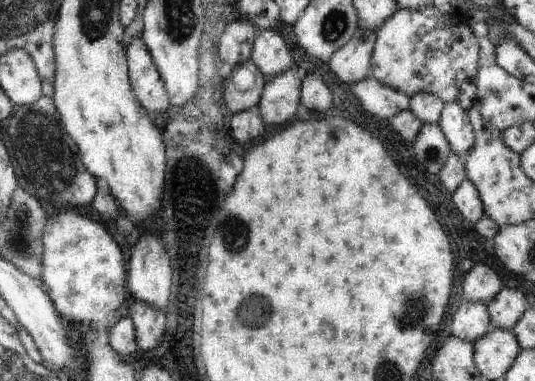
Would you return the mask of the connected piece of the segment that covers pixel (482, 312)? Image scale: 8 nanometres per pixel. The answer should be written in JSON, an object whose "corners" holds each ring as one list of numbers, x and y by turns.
{"corners":[[463,300,450,320,451,336,472,344,493,329,487,306,482,303]]}

